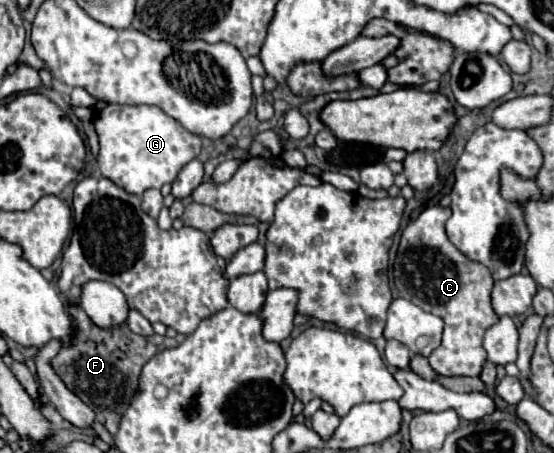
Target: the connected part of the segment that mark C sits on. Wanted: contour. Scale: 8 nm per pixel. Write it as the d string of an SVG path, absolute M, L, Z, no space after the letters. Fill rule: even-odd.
M428 206L404 228L394 260L394 286L402 298L444 320L442 344L430 354L430 366L442 376L480 376L486 364L482 348L484 328L490 328L498 320L490 304L494 278L484 264L466 258L448 240L444 224L450 214L450 208Z

